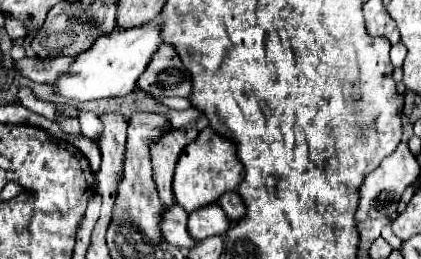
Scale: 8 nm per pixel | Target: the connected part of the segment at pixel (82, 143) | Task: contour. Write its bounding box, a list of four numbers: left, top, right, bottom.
[65,135,101,173]

